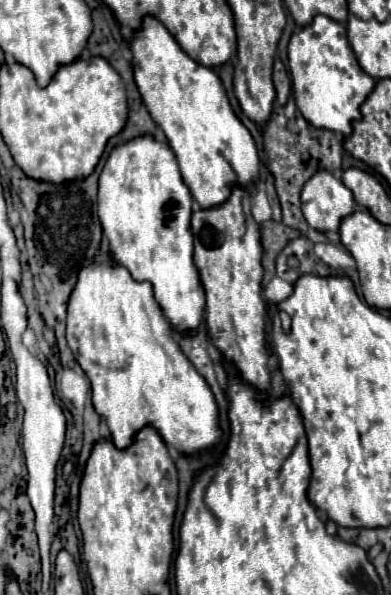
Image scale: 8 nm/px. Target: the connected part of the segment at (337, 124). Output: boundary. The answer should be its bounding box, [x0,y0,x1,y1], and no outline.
[288,16,375,136]

